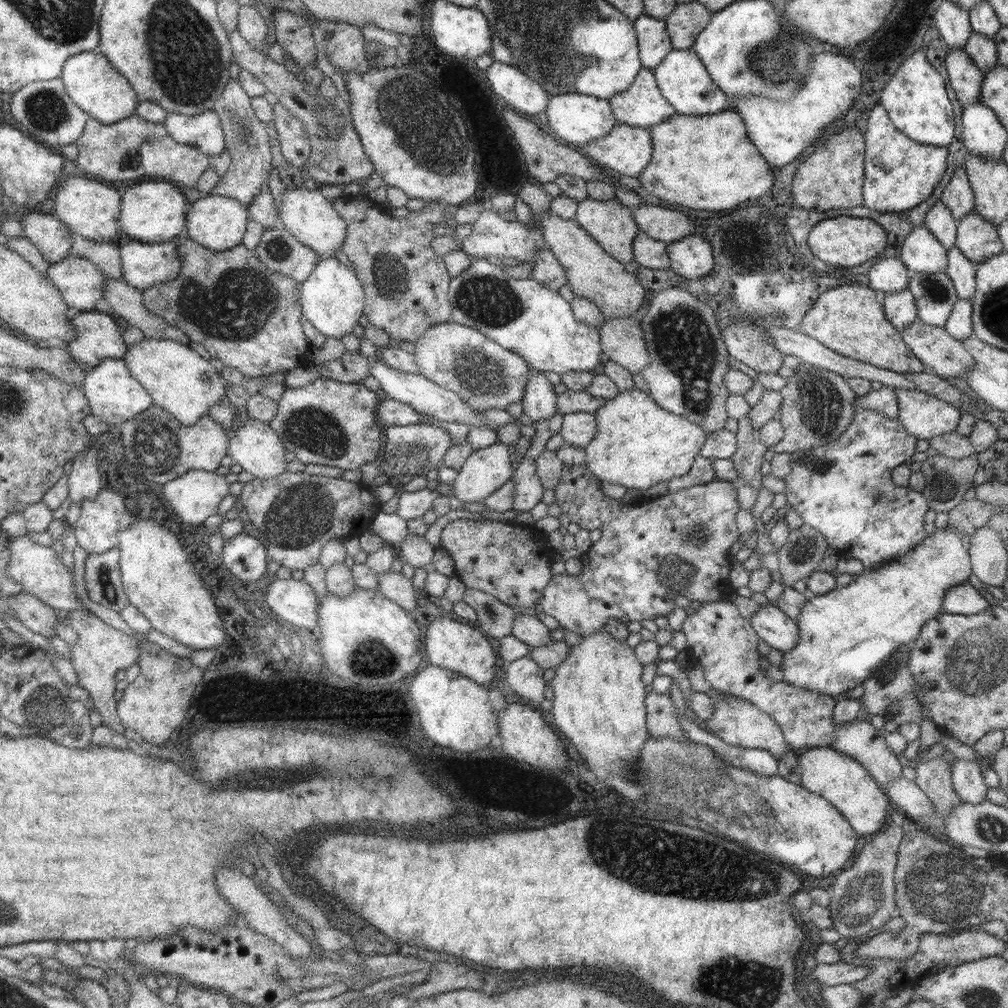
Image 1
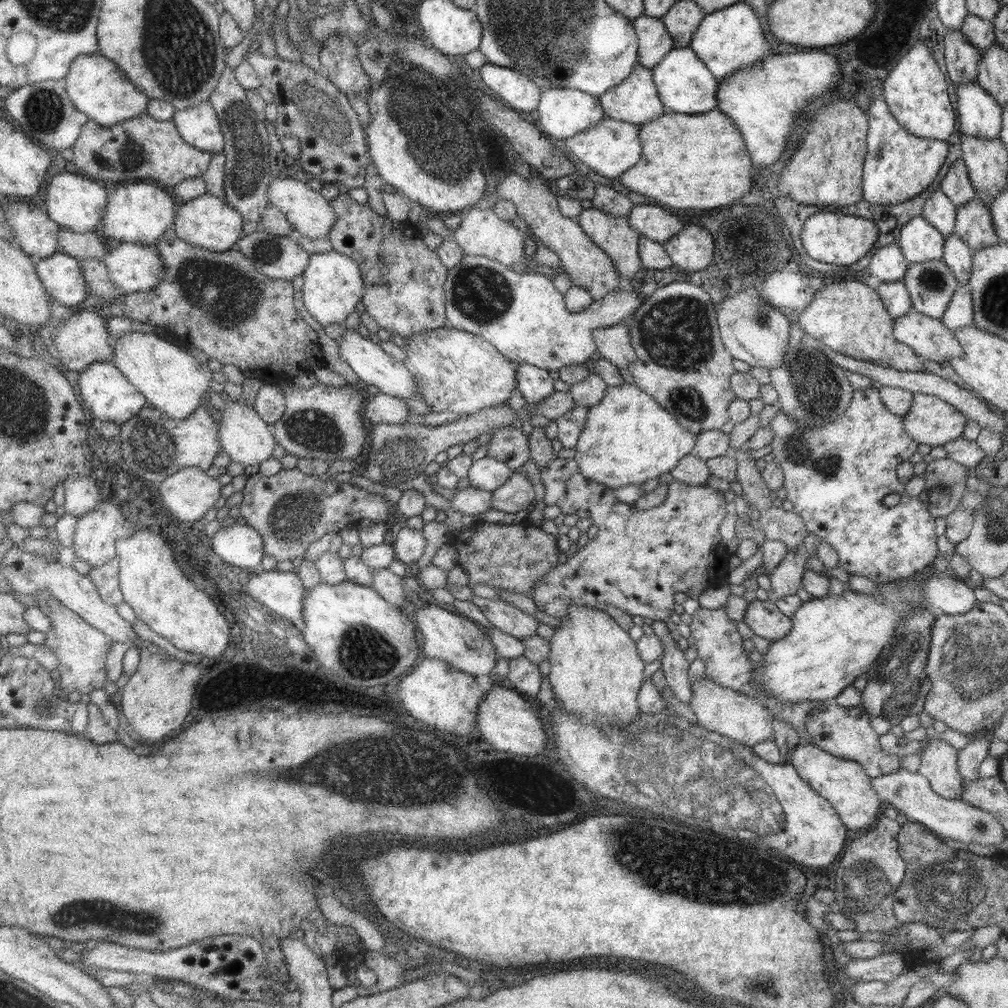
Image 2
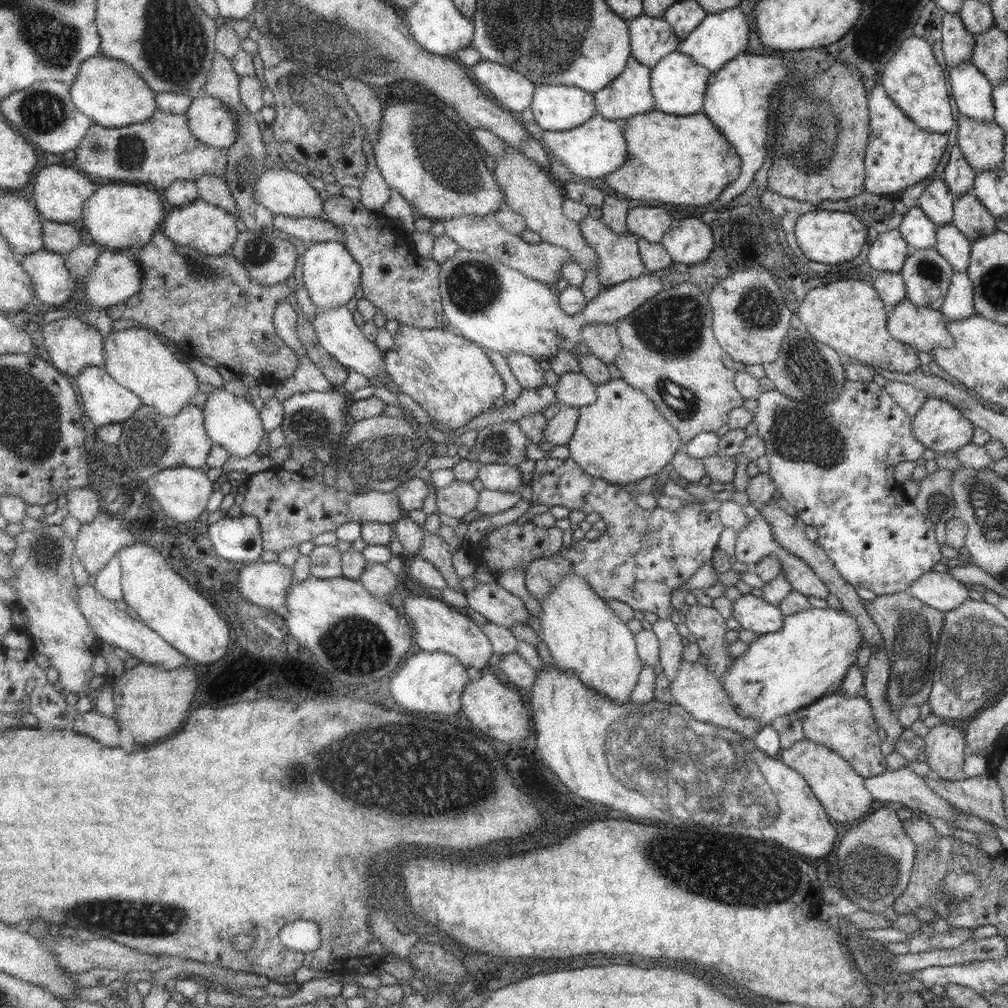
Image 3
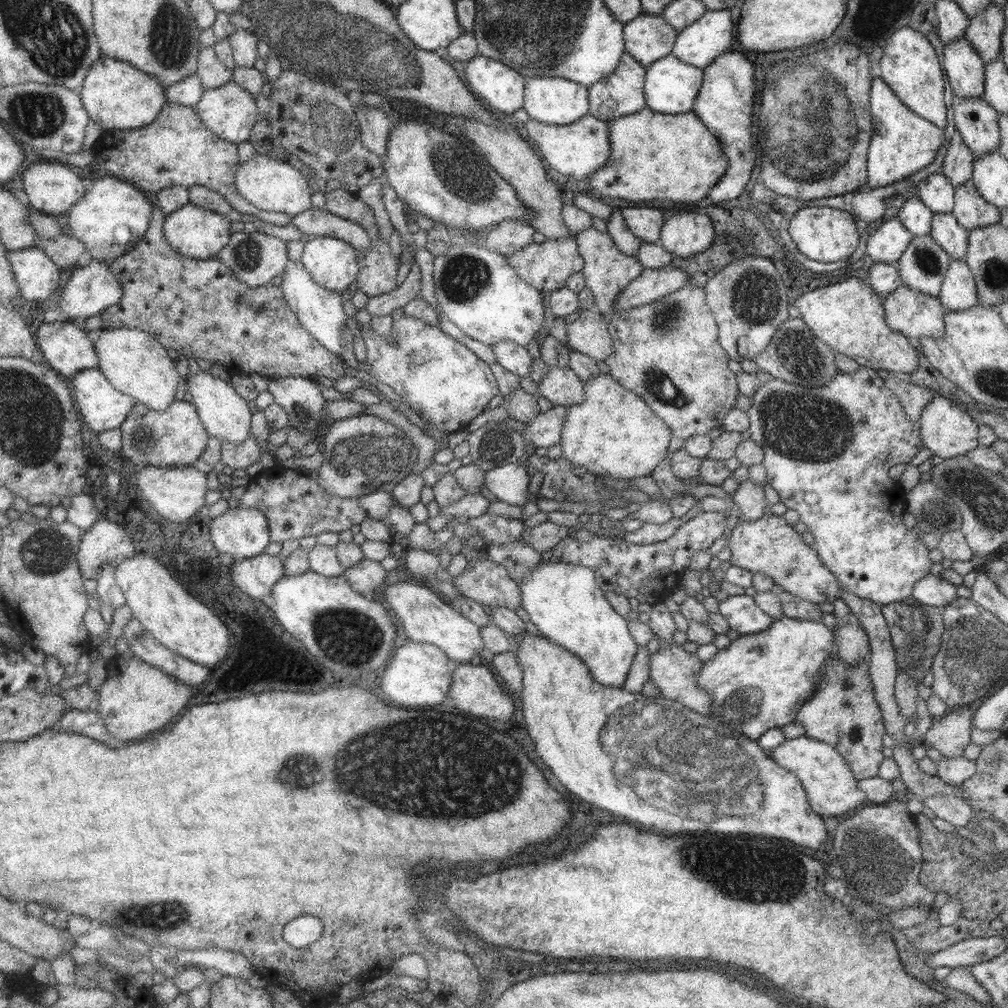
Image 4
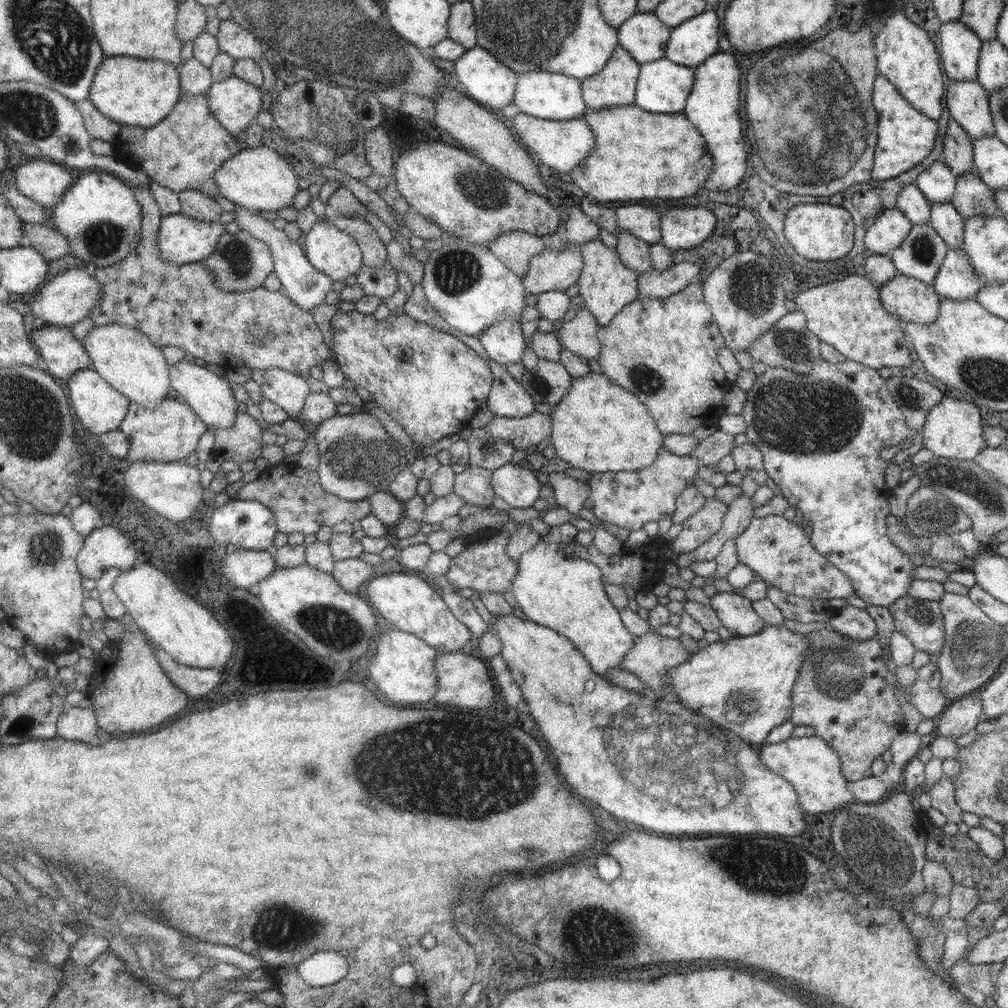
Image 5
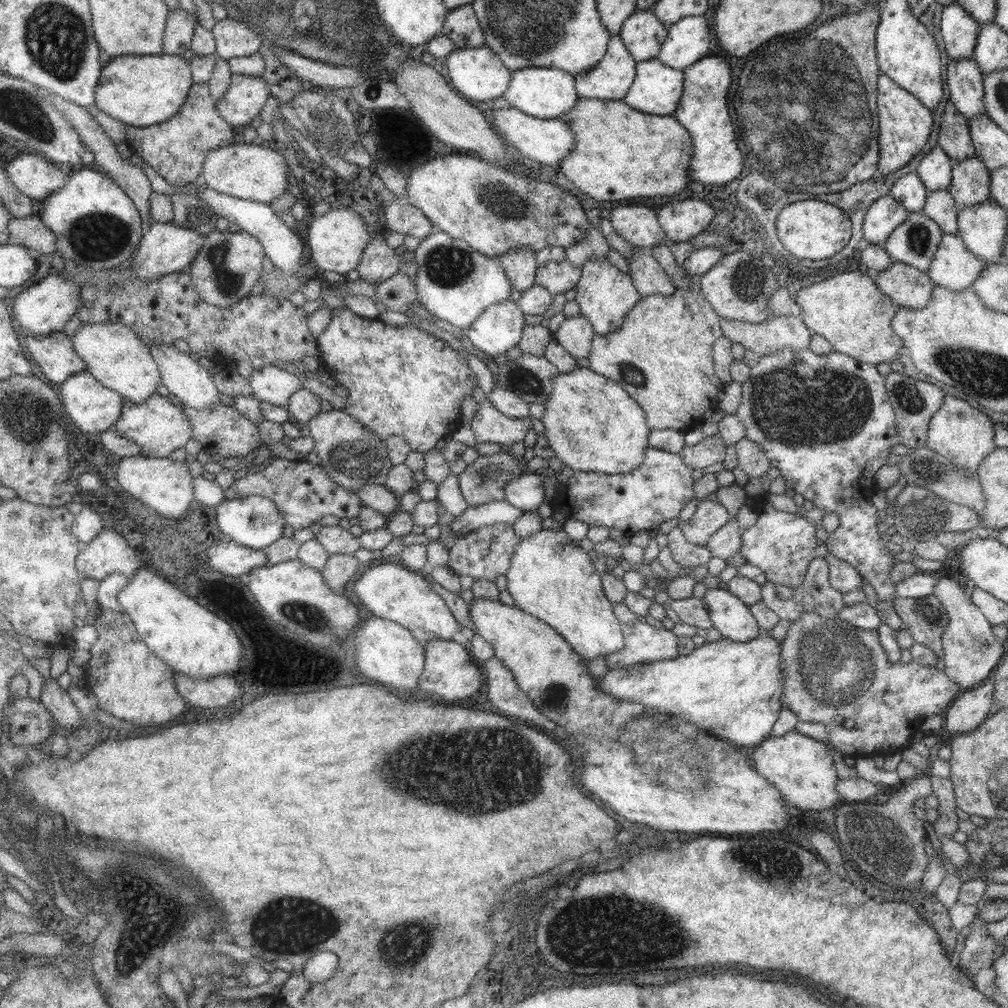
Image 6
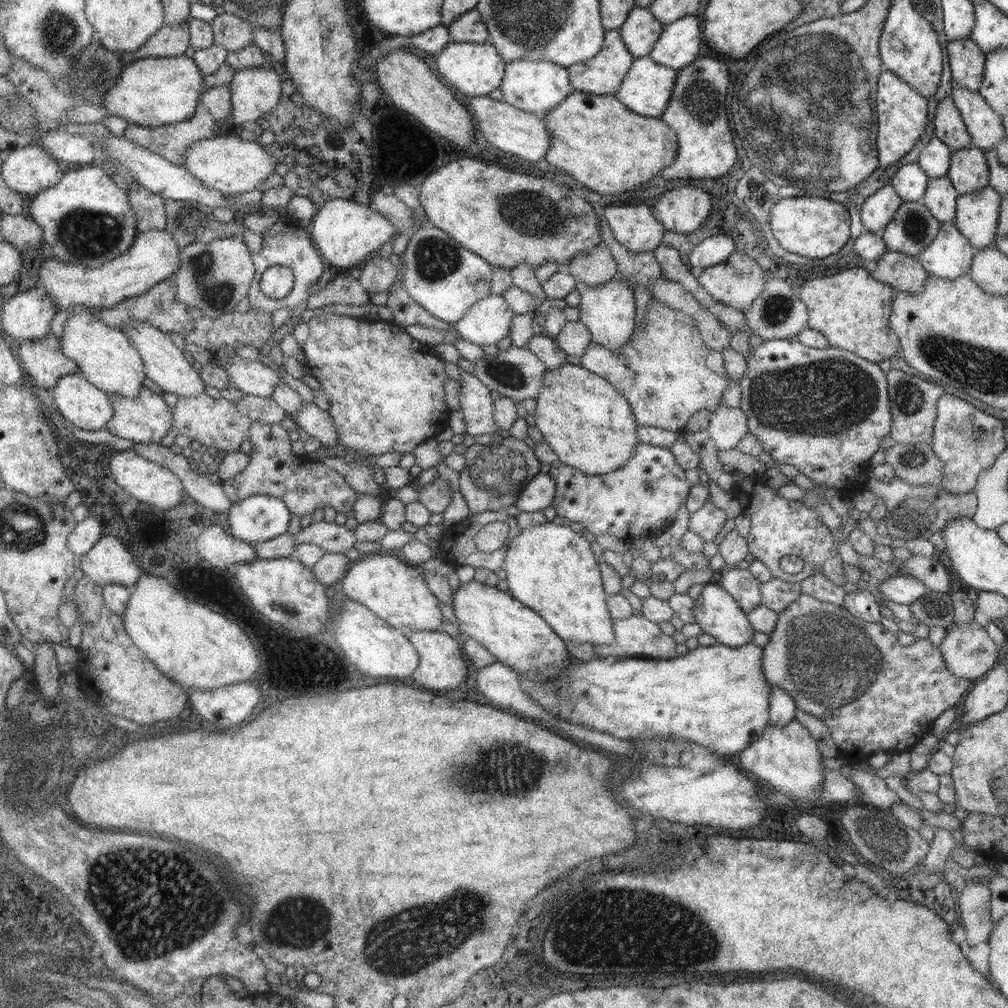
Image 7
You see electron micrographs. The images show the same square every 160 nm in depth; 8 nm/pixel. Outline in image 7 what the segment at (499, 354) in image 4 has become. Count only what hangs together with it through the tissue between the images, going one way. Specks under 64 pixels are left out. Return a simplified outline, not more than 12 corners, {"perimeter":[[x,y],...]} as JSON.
{"perimeter":[[502,296],[477,300],[454,325],[473,345],[497,345],[514,315]]}

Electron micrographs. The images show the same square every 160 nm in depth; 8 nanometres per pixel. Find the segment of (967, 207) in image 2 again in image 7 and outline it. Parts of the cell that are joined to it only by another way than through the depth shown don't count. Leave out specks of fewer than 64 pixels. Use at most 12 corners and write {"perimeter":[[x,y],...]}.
{"perimeter":[[953,151],[946,176],[958,196],[988,186],[984,152]]}

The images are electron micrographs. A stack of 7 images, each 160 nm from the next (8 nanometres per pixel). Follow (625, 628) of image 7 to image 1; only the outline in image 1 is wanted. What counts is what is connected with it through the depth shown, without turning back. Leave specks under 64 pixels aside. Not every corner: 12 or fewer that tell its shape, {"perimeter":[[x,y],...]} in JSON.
{"perimeter":[[713,700],[705,727],[723,742],[768,751],[792,750],[779,726],[749,702]]}

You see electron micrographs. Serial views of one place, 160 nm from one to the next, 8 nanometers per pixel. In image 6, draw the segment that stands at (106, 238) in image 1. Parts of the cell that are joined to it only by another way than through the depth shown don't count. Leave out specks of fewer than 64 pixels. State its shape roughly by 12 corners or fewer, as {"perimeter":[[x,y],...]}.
{"perimeter":[[21,151],[6,167],[13,186],[39,203],[69,180],[41,154]]}

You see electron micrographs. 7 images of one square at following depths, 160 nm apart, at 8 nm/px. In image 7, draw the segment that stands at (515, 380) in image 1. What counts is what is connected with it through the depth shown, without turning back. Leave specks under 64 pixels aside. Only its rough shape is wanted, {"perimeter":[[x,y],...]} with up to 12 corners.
{"perimeter":[[387,316],[308,320],[340,445],[448,427],[444,361]]}

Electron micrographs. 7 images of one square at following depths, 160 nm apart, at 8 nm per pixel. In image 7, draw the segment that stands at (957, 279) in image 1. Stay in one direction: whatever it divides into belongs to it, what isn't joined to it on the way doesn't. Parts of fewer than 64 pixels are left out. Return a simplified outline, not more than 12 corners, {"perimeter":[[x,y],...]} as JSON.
{"perimeter":[[948,177],[929,179],[921,203],[954,224],[957,197]]}

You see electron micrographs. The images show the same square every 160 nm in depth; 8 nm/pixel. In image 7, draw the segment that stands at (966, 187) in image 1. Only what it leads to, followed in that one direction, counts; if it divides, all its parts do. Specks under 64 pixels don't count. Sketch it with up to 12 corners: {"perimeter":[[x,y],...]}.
{"perimeter":[[951,97],[939,101],[934,135],[951,152],[972,146]]}

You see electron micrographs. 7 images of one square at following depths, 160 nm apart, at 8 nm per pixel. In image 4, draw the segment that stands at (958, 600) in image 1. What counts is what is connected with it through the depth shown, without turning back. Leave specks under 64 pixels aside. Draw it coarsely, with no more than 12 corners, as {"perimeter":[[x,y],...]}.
{"perimeter":[[931,573],[919,579],[912,597],[944,607],[957,598],[956,586]]}

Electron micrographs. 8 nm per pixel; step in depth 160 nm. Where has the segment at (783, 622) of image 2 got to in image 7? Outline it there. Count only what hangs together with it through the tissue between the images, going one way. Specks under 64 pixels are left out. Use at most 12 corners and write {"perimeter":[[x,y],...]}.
{"perimeter":[[717,580],[703,585],[693,614],[717,643],[738,647],[754,630]]}

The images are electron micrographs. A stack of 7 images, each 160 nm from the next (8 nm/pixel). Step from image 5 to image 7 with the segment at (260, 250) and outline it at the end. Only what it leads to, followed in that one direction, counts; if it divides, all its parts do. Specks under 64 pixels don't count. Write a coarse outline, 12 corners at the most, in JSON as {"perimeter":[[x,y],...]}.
{"perimeter":[[242,235],[187,244],[171,275],[206,317],[246,298],[254,264]]}

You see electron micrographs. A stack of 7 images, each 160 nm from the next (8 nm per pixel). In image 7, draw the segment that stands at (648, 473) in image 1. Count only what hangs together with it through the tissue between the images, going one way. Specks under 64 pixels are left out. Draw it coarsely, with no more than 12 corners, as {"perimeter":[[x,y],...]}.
{"perimeter":[[581,366],[546,369],[534,427],[588,475],[631,458],[625,397]]}

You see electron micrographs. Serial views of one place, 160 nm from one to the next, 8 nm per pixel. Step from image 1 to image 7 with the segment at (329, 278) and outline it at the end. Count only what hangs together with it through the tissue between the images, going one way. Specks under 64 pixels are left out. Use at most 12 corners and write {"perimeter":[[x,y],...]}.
{"perimeter":[[325,200],[308,225],[333,270],[355,267],[393,231],[369,206]]}

